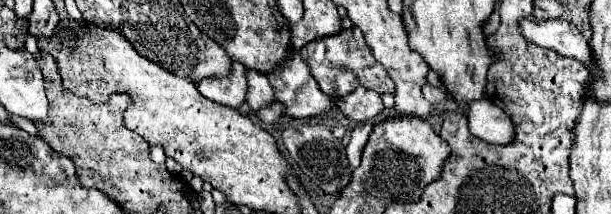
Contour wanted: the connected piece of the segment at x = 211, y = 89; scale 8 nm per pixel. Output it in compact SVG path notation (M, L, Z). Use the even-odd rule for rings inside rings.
M234 62L232 74L228 78L214 78L214 80L206 78L206 80L200 80L196 86L198 86L198 92L212 102L218 102L228 108L242 108L246 100L246 90L248 90L246 68L244 64Z

